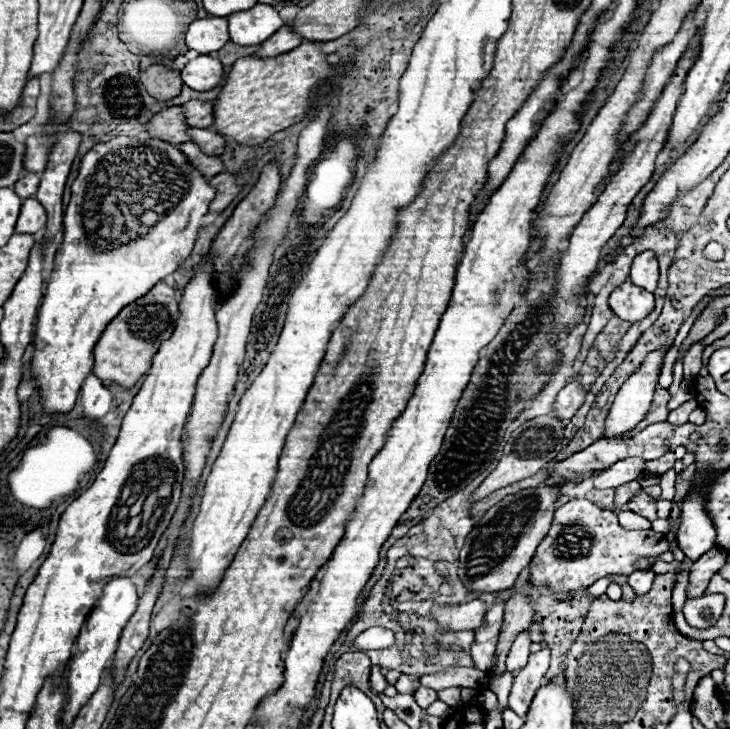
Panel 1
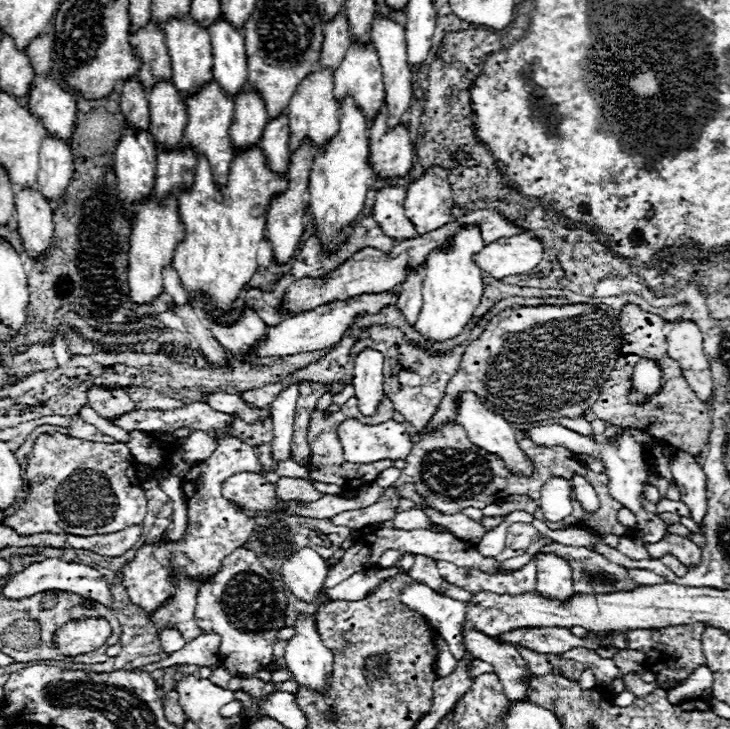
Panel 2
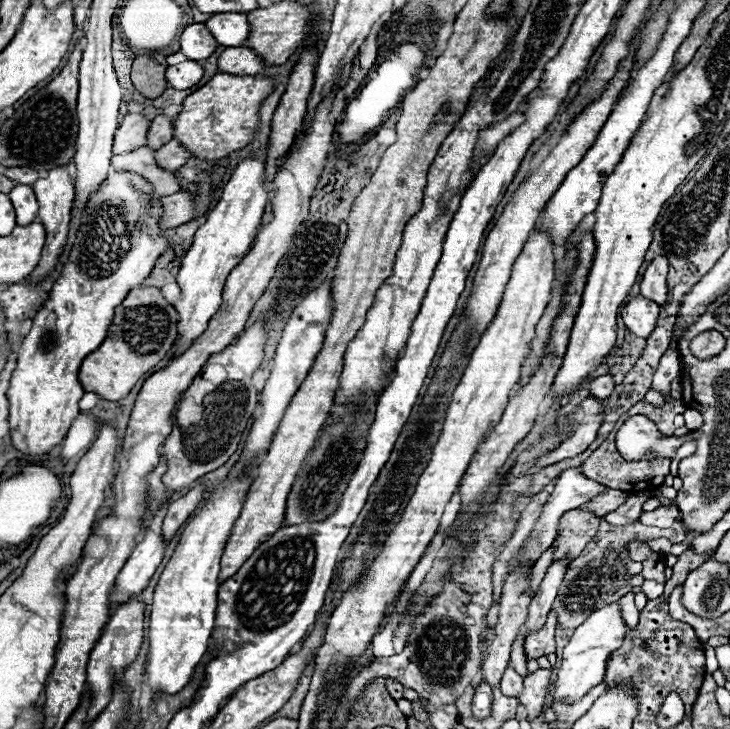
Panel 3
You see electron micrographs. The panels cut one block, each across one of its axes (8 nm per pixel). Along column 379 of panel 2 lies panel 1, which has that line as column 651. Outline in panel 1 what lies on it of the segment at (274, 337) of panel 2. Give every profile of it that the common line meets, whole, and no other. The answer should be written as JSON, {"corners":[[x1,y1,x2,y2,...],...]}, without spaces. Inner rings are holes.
{"corners":[[624,282,610,294,610,308,618,318,638,322,654,310,654,294,630,282]]}

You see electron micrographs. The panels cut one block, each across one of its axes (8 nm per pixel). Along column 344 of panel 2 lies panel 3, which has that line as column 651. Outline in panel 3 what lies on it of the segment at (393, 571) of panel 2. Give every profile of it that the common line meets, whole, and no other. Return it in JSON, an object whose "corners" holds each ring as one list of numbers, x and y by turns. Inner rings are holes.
{"corners":[[644,580,642,592,644,592,648,600,656,600,656,598,663,594,664,584,660,584,660,582,656,582,656,580]]}

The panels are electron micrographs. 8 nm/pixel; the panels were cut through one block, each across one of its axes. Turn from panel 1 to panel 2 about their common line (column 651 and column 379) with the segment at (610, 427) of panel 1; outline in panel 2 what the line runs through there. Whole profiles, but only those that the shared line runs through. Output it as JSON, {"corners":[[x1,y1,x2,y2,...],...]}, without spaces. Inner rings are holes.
{"corners":[[366,348,356,356,352,386,356,392,354,396,360,404,360,412,364,412,364,416,376,414,376,408,386,396,382,376,382,354,378,350]]}

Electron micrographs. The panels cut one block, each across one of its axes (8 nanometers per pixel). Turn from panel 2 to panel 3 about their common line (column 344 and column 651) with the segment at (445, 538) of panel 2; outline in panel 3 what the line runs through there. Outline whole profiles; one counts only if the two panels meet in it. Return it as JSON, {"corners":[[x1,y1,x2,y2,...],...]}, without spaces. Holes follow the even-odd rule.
{"corners":[[652,552,646,560,642,560,642,576,648,578,648,580,656,580,656,582,666,582,664,580,664,568,666,568,666,562,664,562,664,556,660,552]]}

